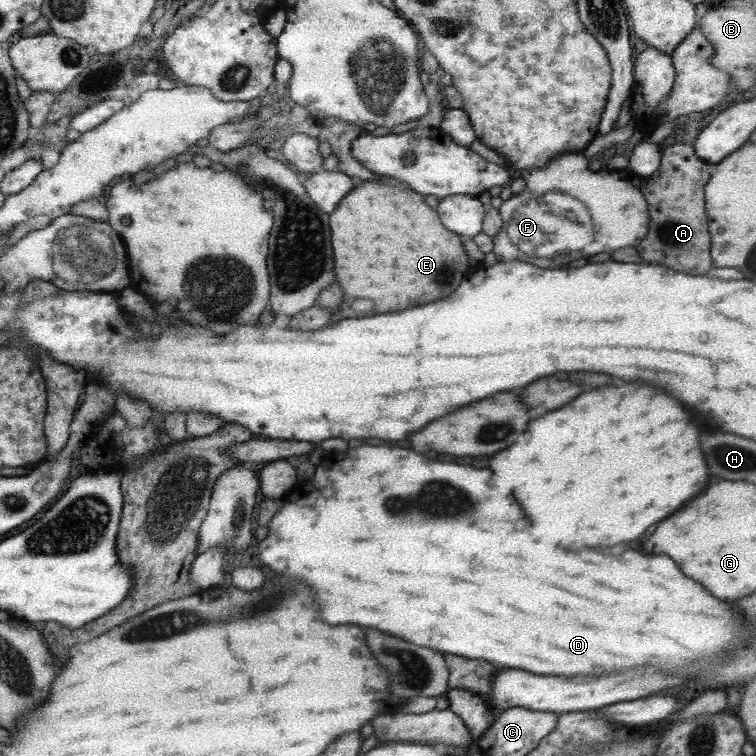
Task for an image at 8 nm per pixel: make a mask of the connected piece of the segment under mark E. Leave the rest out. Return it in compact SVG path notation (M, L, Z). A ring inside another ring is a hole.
M387 179L385 182L357 183L341 200L341 208L329 214L333 216L333 260L337 260L333 272L337 272L337 282L345 292L345 302L329 316L329 325L341 319L355 318L355 310L367 310L367 314L397 312L441 300L459 286L469 268L461 240L441 226L435 210L423 202L423 196L402 184Z

